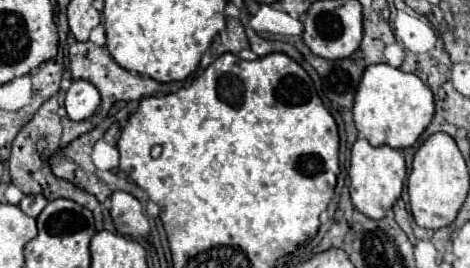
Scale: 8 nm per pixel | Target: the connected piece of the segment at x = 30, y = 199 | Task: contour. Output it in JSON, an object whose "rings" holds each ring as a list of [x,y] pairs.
{"rings":[[[27,194],[19,204],[19,208],[33,218],[37,218],[45,206],[47,206],[47,198],[43,194]]]}

